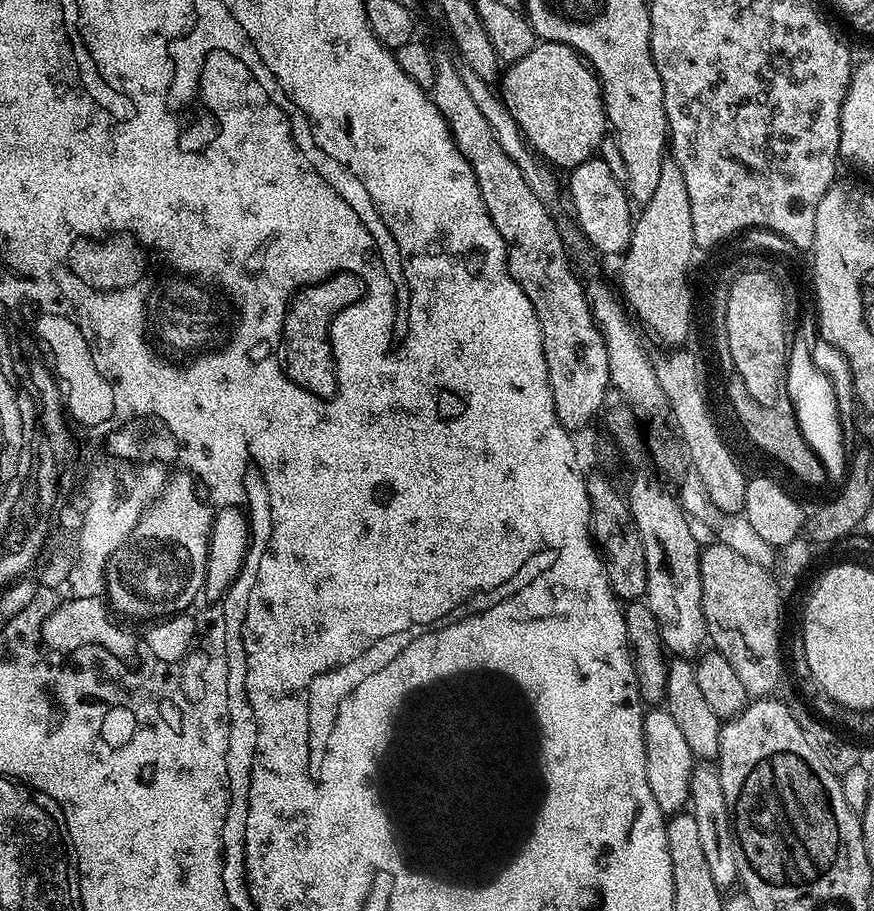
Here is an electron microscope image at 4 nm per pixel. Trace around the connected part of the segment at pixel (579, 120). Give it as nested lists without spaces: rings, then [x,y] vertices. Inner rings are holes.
[[[537,43],[530,54],[526,54],[526,58],[507,65],[502,76],[503,84],[504,104],[510,110],[514,122],[518,122],[520,132],[528,141],[528,147],[541,161],[547,162],[556,170],[571,170],[597,155],[599,143],[609,127],[608,116],[604,112],[604,95],[600,92],[600,81],[579,52],[565,44]]]

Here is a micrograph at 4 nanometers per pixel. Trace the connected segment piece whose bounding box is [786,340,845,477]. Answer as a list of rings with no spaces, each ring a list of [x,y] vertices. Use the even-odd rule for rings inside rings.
[[[801,340],[796,344],[795,352],[788,358],[788,365],[792,368],[789,377],[791,389],[786,397],[787,403],[791,404],[792,409],[796,412],[798,426],[810,442],[810,446],[815,451],[820,452],[824,462],[831,468],[833,477],[840,476],[841,455],[840,444],[845,439],[844,427],[840,424],[838,418],[838,406],[834,398],[834,386],[818,366],[814,366],[814,358],[810,358],[806,342]]]

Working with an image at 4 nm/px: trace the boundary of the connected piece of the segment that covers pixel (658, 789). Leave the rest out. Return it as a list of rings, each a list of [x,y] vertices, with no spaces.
[[[656,706],[644,714],[644,745],[646,746],[646,782],[650,782],[650,794],[665,814],[679,814],[689,807],[692,791],[690,778],[694,757],[678,722],[663,707]]]

